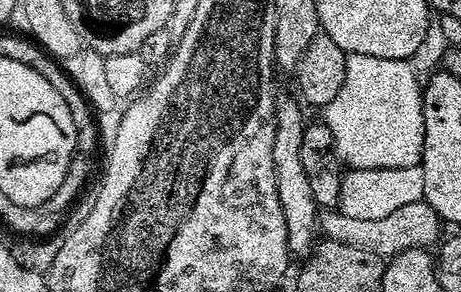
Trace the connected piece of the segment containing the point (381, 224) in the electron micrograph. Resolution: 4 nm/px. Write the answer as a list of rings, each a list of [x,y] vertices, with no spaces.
[[[423,199],[405,204],[404,207],[397,208],[382,219],[351,219],[340,213],[337,208],[326,207],[319,212],[317,228],[323,238],[336,243],[348,243],[360,251],[368,251],[377,257],[389,259],[409,249],[430,247],[434,240],[437,242],[443,236],[444,222],[438,216],[438,212]]]

